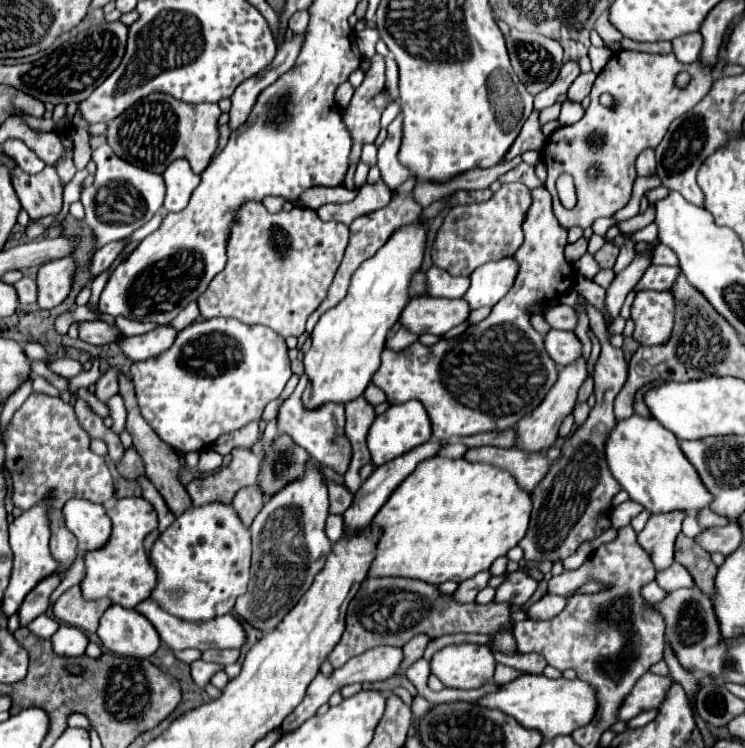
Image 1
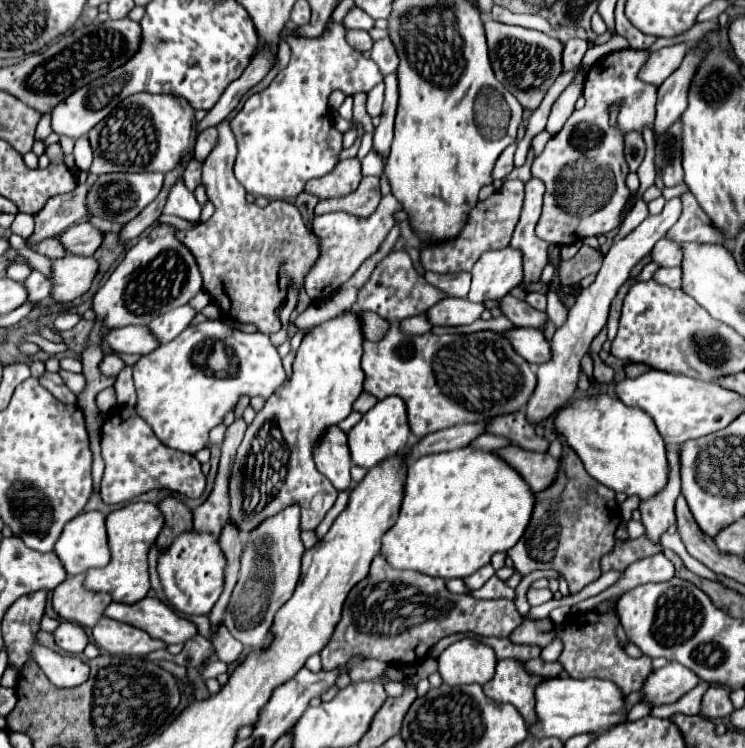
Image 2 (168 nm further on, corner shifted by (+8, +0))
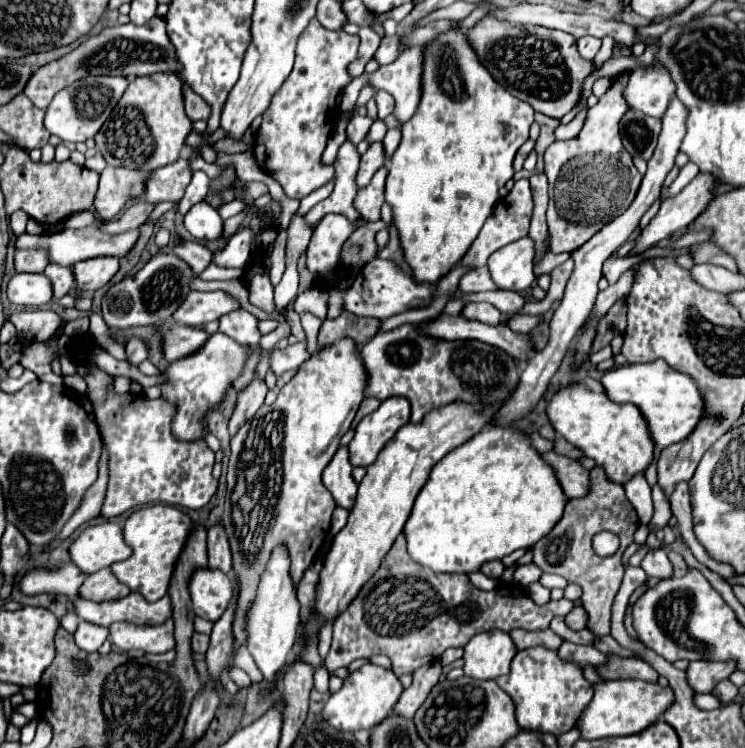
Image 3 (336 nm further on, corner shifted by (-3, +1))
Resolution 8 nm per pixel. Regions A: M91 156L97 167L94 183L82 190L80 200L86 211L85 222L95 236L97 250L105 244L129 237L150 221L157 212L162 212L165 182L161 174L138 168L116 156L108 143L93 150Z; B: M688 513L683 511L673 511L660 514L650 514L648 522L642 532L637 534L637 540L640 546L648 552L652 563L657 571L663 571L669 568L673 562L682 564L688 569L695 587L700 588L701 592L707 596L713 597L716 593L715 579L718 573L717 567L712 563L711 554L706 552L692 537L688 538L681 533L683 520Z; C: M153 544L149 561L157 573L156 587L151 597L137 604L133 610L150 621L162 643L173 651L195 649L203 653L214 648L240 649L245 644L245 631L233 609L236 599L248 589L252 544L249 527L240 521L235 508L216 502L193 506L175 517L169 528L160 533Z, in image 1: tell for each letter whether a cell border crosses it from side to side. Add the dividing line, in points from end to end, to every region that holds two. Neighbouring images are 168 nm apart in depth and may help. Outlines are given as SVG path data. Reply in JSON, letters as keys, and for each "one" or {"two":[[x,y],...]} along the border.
{"A":"one","B":{"two":[[680,532],[674,541],[675,561]]},"C":{"two":[[150,597],[166,611],[189,621],[212,619],[223,613],[232,613]]}}

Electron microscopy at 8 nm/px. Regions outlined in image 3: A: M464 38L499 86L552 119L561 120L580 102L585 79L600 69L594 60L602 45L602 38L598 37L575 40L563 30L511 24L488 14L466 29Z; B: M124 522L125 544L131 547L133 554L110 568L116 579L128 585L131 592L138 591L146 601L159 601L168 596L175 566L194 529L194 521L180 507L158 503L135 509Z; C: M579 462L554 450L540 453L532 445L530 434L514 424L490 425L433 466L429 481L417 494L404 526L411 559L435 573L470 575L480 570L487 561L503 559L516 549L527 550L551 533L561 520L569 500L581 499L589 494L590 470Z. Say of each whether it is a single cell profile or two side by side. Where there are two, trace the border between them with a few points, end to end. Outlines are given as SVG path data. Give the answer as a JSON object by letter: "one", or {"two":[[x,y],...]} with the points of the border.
{"A":{"two":[[577,40],[576,46],[578,51],[585,58],[593,59]]},"B":"one","C":{"two":[[542,454],[542,458],[554,470],[563,492],[570,499]]}}

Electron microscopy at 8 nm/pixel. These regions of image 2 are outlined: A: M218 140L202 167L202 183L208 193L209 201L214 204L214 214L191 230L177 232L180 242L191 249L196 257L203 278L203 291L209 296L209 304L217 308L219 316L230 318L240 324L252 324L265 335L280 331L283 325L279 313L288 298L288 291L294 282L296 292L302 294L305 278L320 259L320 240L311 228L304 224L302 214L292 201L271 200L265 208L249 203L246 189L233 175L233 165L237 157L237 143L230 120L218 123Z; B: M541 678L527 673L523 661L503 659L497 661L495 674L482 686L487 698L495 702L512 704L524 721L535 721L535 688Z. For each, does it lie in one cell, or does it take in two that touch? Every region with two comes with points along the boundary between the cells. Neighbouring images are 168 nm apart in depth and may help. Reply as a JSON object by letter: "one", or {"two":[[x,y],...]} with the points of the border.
{"A":"one","B":"one"}

